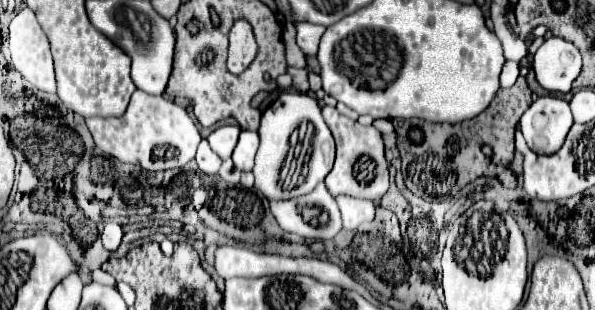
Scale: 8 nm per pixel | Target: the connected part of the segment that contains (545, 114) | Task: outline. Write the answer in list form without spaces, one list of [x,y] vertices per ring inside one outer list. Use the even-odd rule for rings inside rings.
[[[539,96],[521,116],[519,128],[535,154],[551,156],[561,150],[571,126],[573,114],[569,100],[561,96]]]

